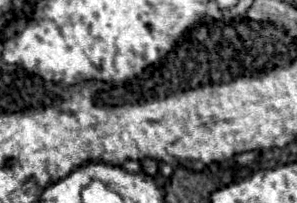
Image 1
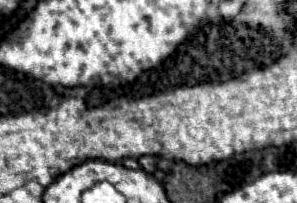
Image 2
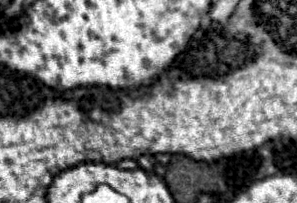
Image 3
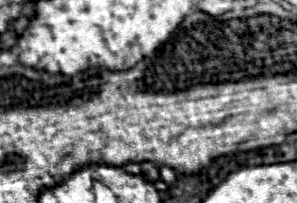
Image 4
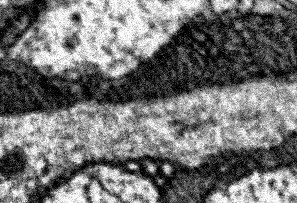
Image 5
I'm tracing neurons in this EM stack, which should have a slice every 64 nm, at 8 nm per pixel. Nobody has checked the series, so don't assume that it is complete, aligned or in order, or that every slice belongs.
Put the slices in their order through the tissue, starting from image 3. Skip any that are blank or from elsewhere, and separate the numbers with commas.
3, 2, 1, 5, 4

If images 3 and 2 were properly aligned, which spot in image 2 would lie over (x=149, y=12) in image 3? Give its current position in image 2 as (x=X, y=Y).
(x=149, y=10)

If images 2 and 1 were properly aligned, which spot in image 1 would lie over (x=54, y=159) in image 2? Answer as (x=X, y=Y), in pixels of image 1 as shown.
(x=53, y=159)

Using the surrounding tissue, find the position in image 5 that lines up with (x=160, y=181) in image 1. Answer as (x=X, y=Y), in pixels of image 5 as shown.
(x=159, y=178)

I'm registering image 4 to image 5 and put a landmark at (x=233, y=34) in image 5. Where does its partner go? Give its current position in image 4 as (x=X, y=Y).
(x=231, y=33)

